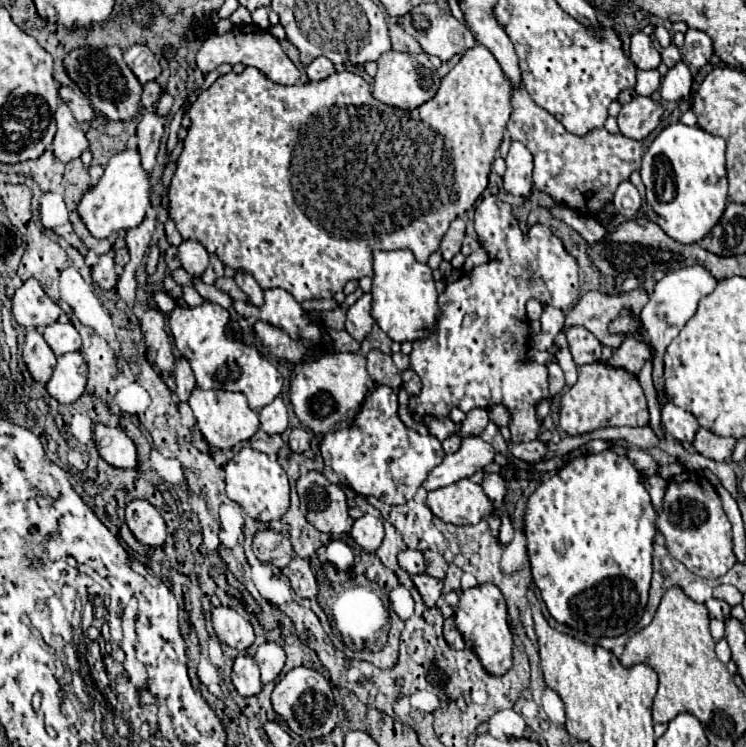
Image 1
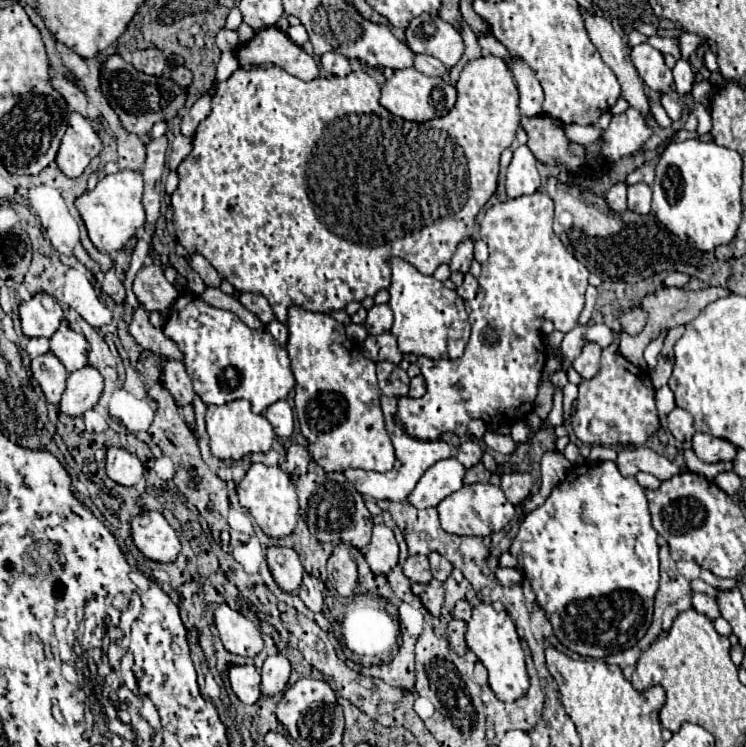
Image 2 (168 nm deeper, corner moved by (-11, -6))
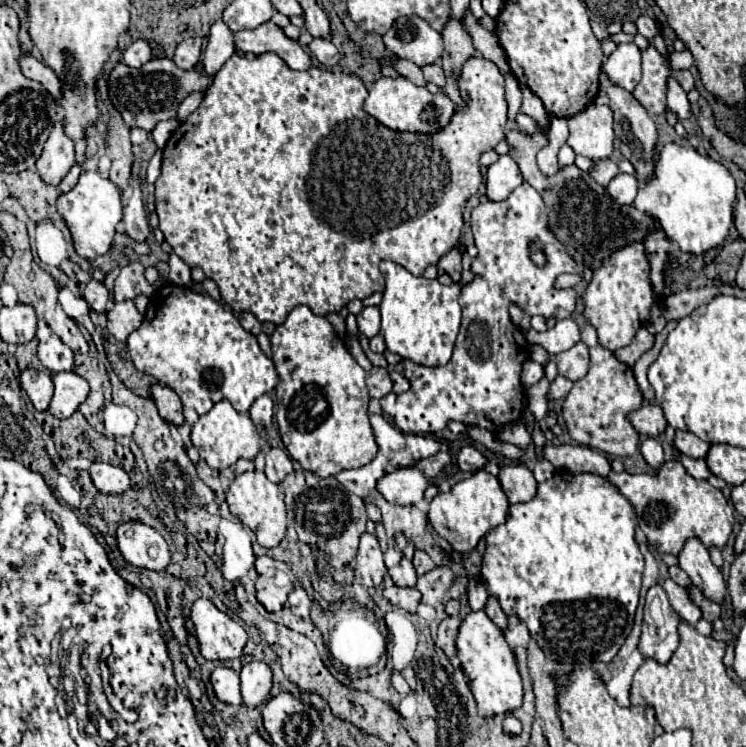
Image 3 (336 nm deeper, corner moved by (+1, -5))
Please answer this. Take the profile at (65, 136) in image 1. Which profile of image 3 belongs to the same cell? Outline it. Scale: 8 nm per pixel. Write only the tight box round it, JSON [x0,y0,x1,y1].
[36,121,76,185]

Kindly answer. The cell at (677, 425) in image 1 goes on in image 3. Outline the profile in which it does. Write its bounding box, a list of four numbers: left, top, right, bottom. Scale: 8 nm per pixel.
[630,405,668,437]

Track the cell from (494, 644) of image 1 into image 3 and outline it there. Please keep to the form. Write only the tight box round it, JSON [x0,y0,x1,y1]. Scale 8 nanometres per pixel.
[458,611,522,717]

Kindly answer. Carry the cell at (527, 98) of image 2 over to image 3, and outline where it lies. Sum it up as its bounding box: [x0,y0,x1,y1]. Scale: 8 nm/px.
[520,87,548,123]

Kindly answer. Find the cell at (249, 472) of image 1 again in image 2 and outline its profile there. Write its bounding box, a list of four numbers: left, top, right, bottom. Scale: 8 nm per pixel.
[236,464,298,538]

